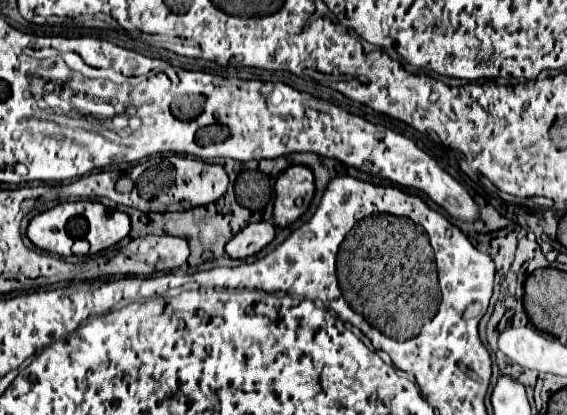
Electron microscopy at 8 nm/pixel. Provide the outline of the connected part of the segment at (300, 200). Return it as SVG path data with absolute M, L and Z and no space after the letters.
M291 165L275 183L275 209L273 223L287 227L295 223L307 209L315 193L313 171L305 165Z

